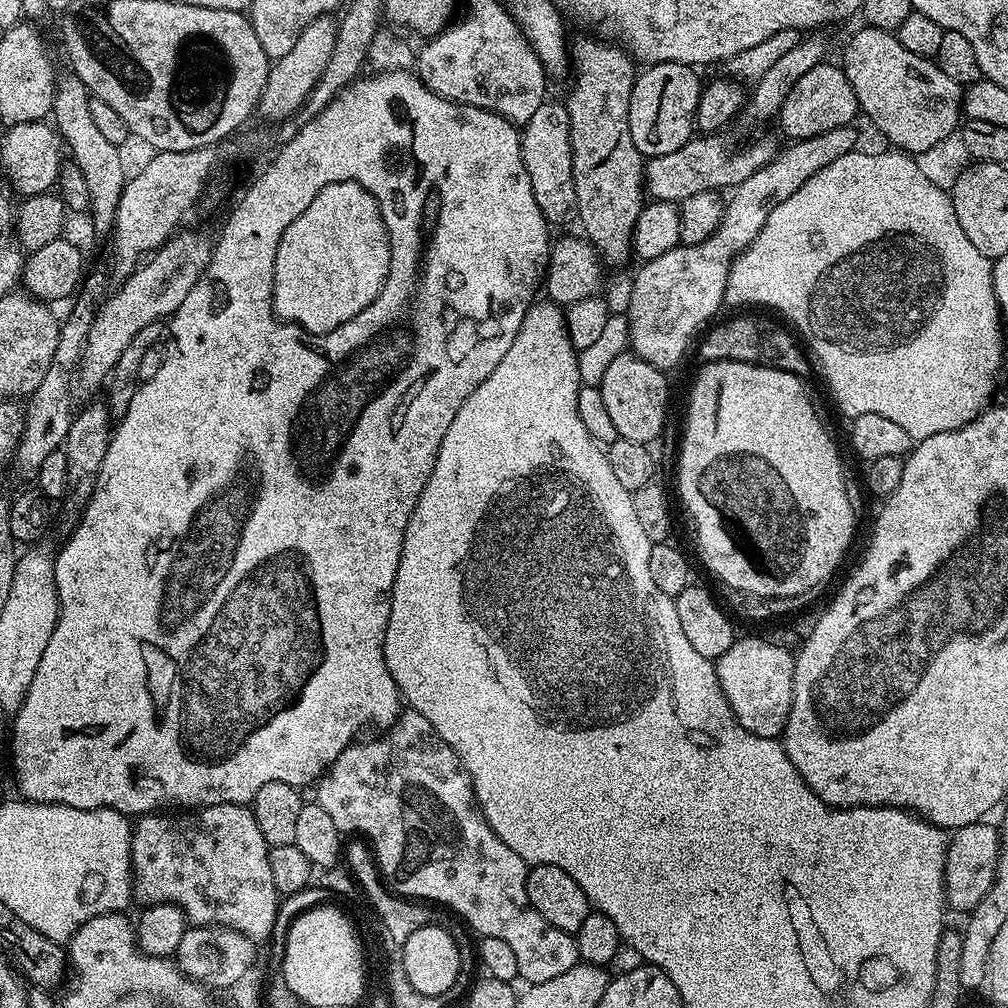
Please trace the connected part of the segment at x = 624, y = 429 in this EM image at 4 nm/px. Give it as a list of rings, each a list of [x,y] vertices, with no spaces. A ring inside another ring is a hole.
[[[628,350],[607,367],[599,389],[619,439],[651,445],[659,438],[668,416],[668,380],[664,376],[661,369]]]

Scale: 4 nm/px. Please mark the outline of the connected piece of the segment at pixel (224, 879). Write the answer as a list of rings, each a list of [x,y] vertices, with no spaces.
[[[215,804],[199,810],[180,810],[175,814],[145,814],[135,821],[132,829],[132,878],[135,895],[141,896],[145,900],[143,903],[148,906],[175,904],[176,907],[184,911],[185,921],[189,925],[233,928],[249,941],[267,941],[272,935],[272,927],[278,907],[278,893],[274,886],[274,877],[270,875],[269,847],[266,838],[262,838],[262,830],[258,830],[258,822],[254,818],[251,807],[242,804]]]

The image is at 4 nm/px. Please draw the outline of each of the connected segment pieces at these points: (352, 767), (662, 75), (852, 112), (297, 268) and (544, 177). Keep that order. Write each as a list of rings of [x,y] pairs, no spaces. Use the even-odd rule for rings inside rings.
[[[404,710],[401,711],[400,717],[396,719],[396,723],[391,728],[377,736],[380,736],[377,740],[361,739],[359,742],[349,744],[346,750],[342,750],[342,754],[338,754],[338,758],[329,766],[328,771],[319,777],[318,783],[315,785],[315,788],[317,787],[316,796],[314,796],[315,803],[320,804],[330,814],[334,825],[345,833],[356,832],[352,834],[360,834],[360,831],[365,832],[363,835],[367,837],[374,849],[374,859],[379,871],[387,877],[391,887],[397,893],[400,891],[401,897],[419,898],[421,901],[435,902],[437,905],[445,904],[448,910],[455,913],[471,931],[472,928],[476,931],[477,937],[489,936],[490,938],[498,938],[501,942],[507,942],[514,949],[514,955],[516,961],[518,961],[518,970],[520,971],[519,979],[525,980],[525,985],[531,986],[550,982],[550,978],[558,978],[558,974],[566,974],[566,970],[570,970],[576,964],[581,963],[575,935],[571,932],[558,930],[558,926],[550,926],[550,922],[546,922],[546,918],[542,918],[542,914],[538,914],[538,910],[534,910],[534,906],[530,906],[530,898],[526,894],[529,864],[522,858],[518,858],[518,854],[514,854],[514,850],[510,850],[510,846],[506,846],[506,842],[502,842],[502,838],[498,838],[498,834],[494,834],[494,830],[490,830],[486,818],[480,813],[476,795],[472,792],[472,780],[469,778],[468,772],[462,766],[458,754],[454,754],[454,750],[450,750],[450,746],[446,746],[446,742],[442,742],[442,738],[434,730],[434,726],[430,726],[430,722],[426,722],[426,718],[422,718],[422,714]]]
[[[669,60],[645,69],[637,75],[636,85],[632,87],[628,121],[634,146],[645,158],[651,158],[671,154],[693,139],[702,79],[693,65]]]
[[[821,62],[818,66],[806,70],[806,74],[802,74],[798,82],[794,82],[794,90],[786,94],[786,102],[782,102],[778,123],[786,135],[792,136],[788,138],[793,141],[826,134],[826,130],[852,124],[855,116],[858,116],[856,95],[846,78],[843,67],[836,65],[835,68],[828,63]]]
[[[349,180],[328,183],[283,232],[275,252],[272,308],[285,323],[297,324],[316,335],[329,333],[356,317],[380,293],[388,276],[390,260],[388,232],[373,195]]]
[[[546,102],[534,110],[533,117],[529,118],[522,126],[520,134],[520,153],[522,162],[526,166],[526,174],[530,174],[530,190],[534,190],[534,202],[538,202],[538,210],[553,225],[560,224],[569,215],[573,215],[576,207],[576,191],[572,177],[572,143],[570,142],[570,122],[572,115],[563,103],[552,104]]]

